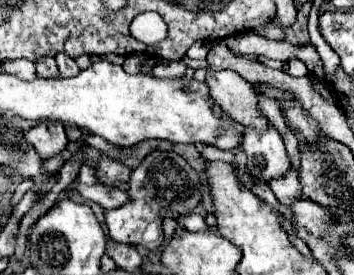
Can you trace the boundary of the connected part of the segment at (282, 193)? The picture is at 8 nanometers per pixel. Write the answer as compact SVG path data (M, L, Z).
M292 166L292 170L288 170L288 174L284 178L272 178L272 182L268 186L276 194L276 198L286 206L290 206L290 202L294 198L300 198L300 182L298 182L298 172L294 166Z

